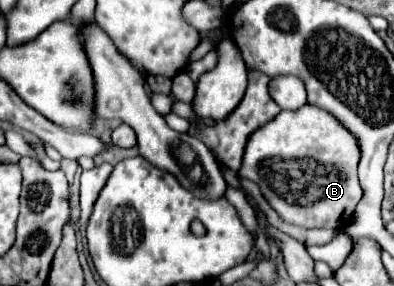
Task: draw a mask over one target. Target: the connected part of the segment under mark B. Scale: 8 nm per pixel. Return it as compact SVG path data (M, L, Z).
M304 105L298 111L282 111L250 135L238 175L258 183L266 201L288 223L306 229L344 229L348 219L352 219L352 211L356 211L356 203L362 199L356 173L358 161L360 147L356 137L328 111Z

